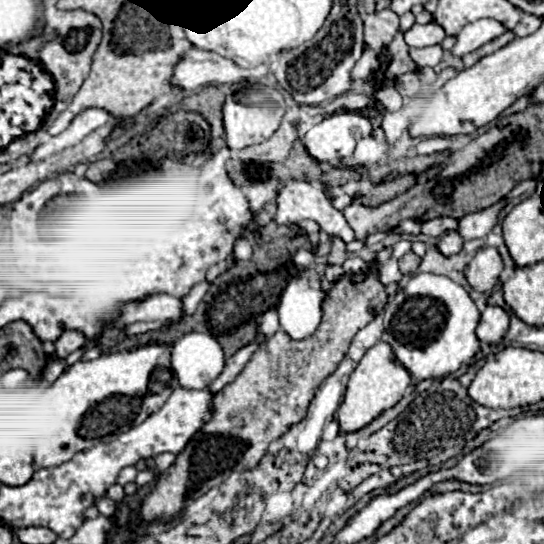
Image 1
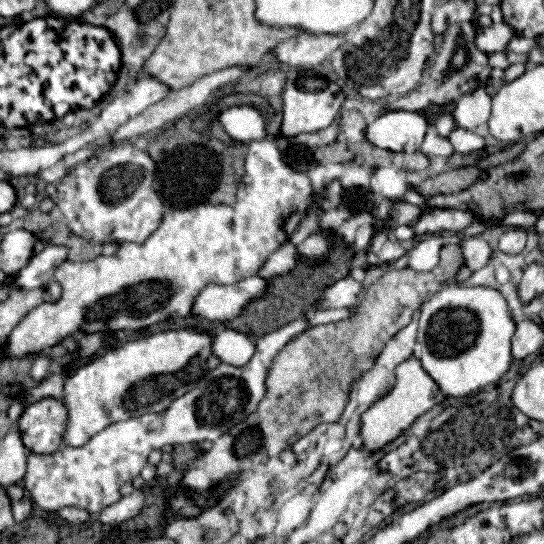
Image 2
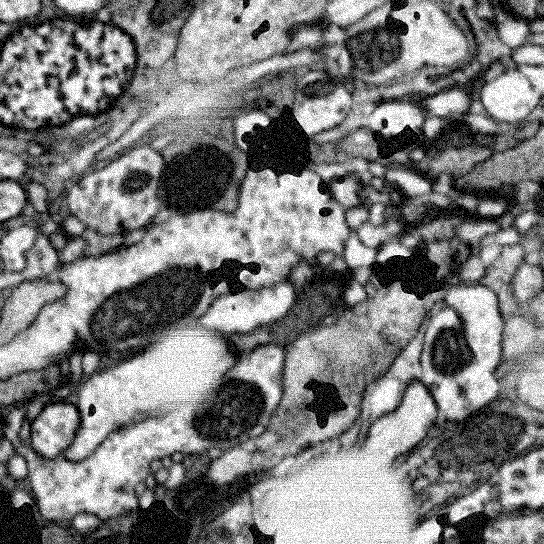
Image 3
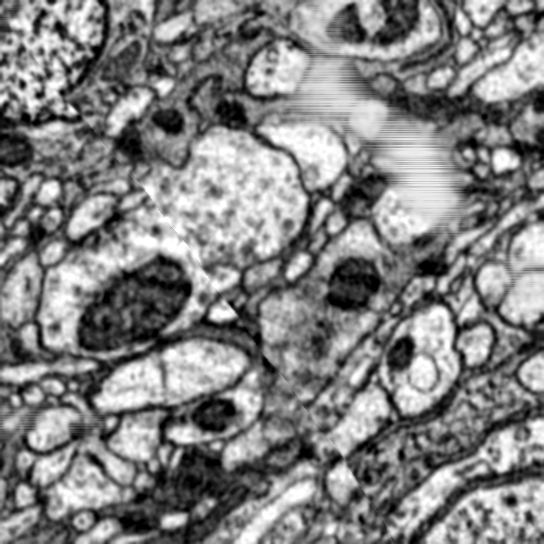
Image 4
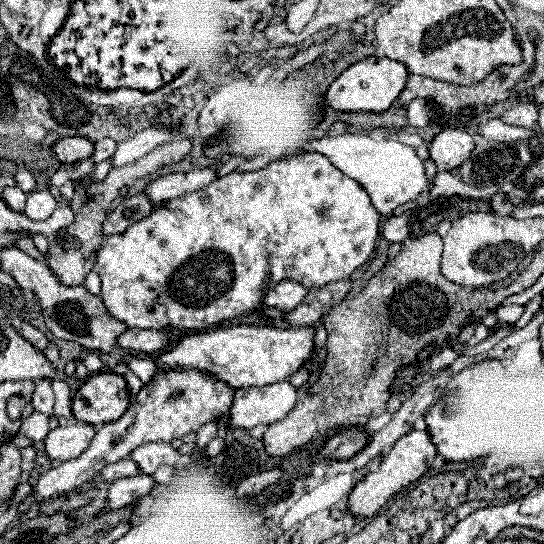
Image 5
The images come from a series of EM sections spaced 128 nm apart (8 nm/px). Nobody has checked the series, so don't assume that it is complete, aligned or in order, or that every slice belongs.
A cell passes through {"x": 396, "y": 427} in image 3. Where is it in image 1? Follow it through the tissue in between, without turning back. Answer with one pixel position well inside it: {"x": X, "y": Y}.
{"x": 376, "y": 386}

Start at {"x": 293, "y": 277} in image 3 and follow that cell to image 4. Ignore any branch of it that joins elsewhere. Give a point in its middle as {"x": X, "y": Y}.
{"x": 263, "y": 274}

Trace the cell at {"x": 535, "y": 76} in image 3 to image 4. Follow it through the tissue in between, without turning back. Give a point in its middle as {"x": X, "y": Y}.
{"x": 439, "y": 79}

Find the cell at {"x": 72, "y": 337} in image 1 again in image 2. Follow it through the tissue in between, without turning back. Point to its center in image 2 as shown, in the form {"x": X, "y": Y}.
{"x": 90, "y": 345}

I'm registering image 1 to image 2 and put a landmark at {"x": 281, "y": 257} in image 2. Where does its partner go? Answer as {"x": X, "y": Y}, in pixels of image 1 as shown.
{"x": 238, "y": 266}

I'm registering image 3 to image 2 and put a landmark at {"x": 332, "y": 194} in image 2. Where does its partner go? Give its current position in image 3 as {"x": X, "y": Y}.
{"x": 337, "y": 203}

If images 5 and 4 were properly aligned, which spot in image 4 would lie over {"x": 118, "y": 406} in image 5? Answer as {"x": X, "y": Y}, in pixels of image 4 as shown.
{"x": 81, "y": 430}

